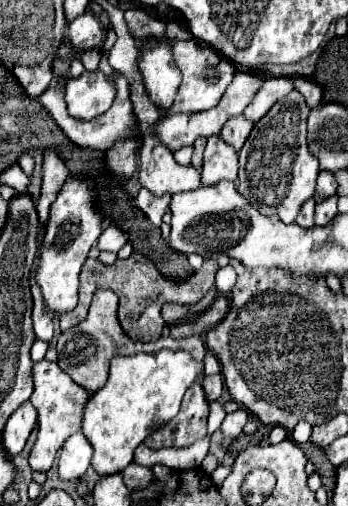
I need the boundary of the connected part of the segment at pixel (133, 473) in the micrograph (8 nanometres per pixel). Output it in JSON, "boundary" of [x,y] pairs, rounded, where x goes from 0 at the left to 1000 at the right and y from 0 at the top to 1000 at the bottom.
{"boundary":[[[388,913],[371,917],[348,937],[353,937],[359,960],[371,968],[417,964],[422,957],[434,957],[434,945],[440,945],[440,937],[434,937],[434,929],[422,921],[405,921],[405,917],[388,917]]]}

